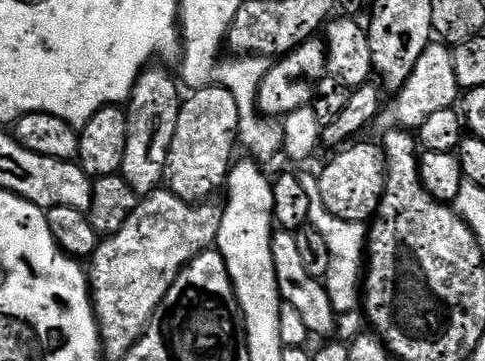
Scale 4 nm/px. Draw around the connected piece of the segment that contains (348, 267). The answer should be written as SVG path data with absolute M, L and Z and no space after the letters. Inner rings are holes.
M305 170L298 173L301 187L309 193L309 224L325 238L325 246L329 246L329 270L325 277L325 287L329 294L329 302L336 314L360 311L361 285L365 280L365 257L369 247L369 228L366 223L345 222L345 218L337 218L337 214L329 214L325 210L325 202L321 202L321 186L318 175L314 171Z

